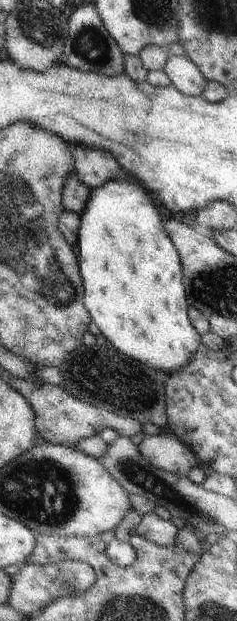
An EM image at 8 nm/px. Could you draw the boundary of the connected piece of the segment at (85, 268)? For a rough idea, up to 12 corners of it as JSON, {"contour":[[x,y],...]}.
{"contour":[[110,181],[80,216],[83,302],[157,372],[185,368],[181,259],[144,187]]}

